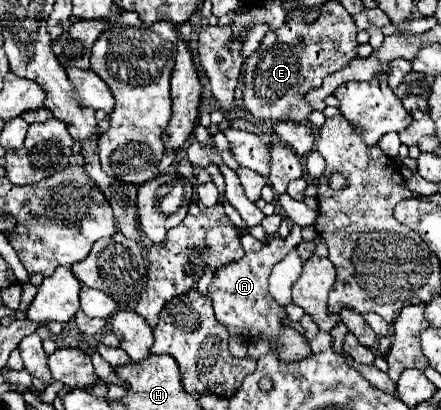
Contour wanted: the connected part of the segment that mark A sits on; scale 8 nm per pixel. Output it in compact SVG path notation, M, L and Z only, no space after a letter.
M294 224L288 238L274 236L264 244L264 248L260 252L246 252L240 260L224 264L222 268L218 268L218 272L214 272L214 280L208 290L208 294L212 298L216 320L222 326L226 326L226 330L232 338L242 338L246 342L266 340L272 348L272 352L284 362L302 360L312 354L308 340L302 338L294 328L290 328L282 322L284 318L288 318L288 314L272 298L272 294L268 290L268 276L270 276L274 264L278 264L288 252L292 252L302 242L300 230L302 228L298 228L298 225Z

